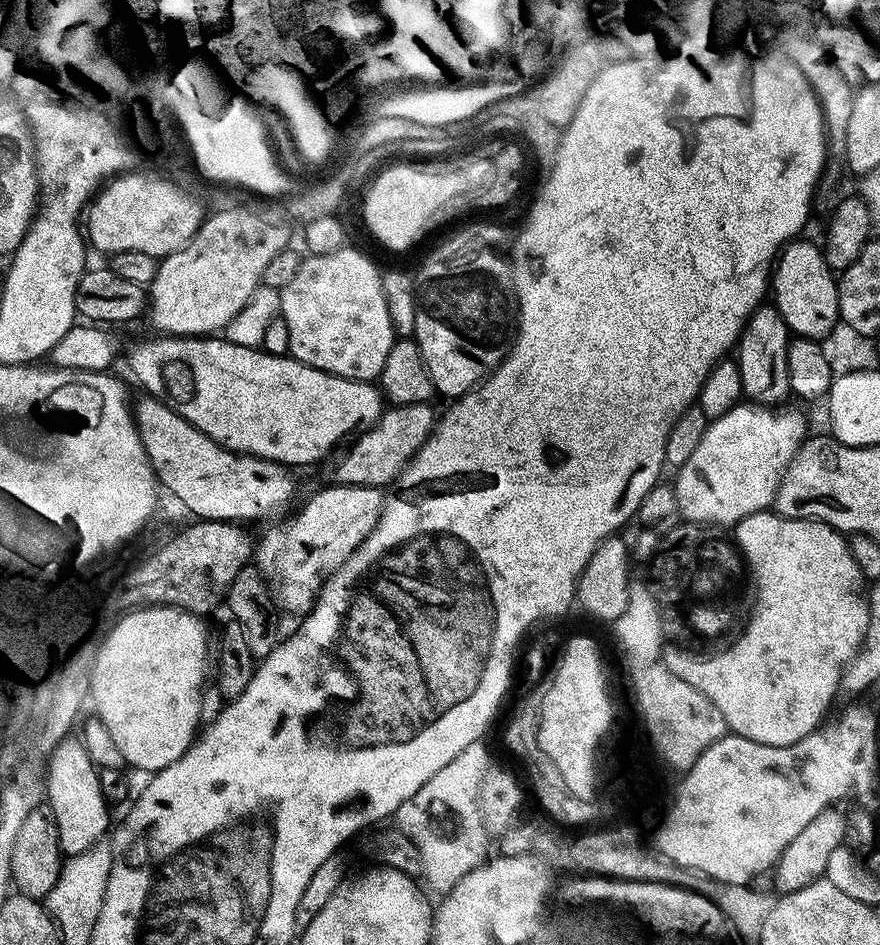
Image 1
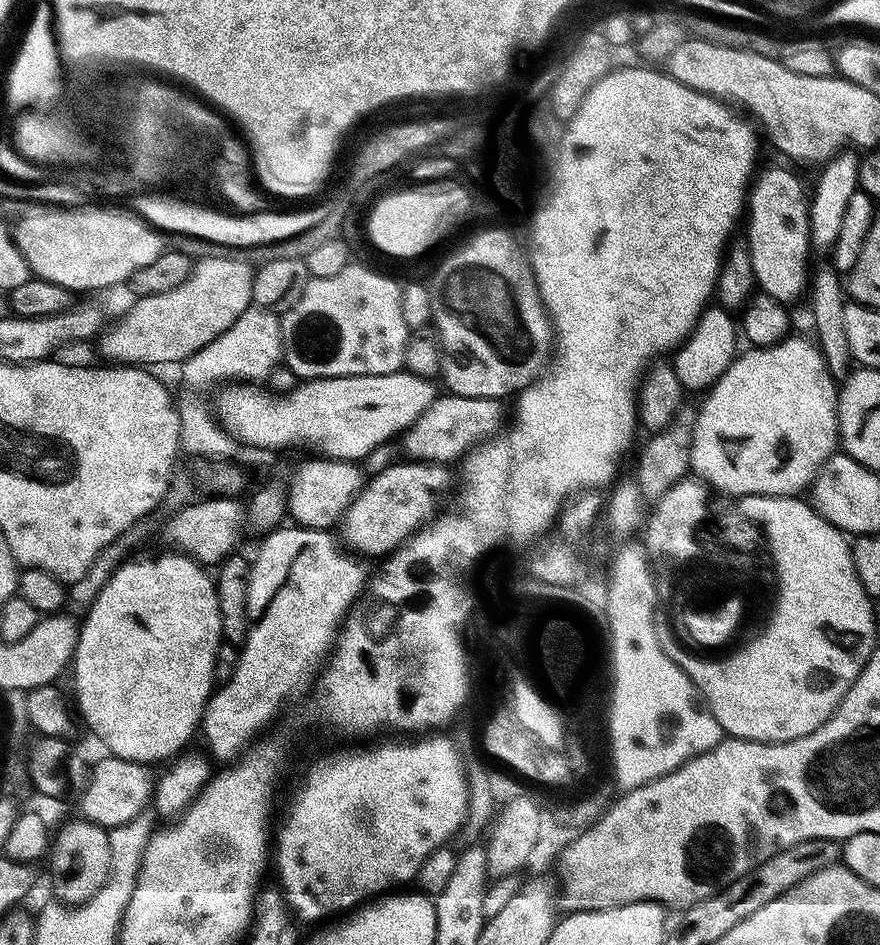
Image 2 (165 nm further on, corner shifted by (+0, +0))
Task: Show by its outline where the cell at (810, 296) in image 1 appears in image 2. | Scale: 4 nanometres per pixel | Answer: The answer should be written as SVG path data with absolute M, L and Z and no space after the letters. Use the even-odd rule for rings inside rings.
M768 168L753 179L746 197L746 239L750 250L750 262L754 262L754 274L759 291L779 304L791 305L800 295L805 295L810 284L808 252L812 235L809 220L810 196L804 193L804 184L788 168Z

